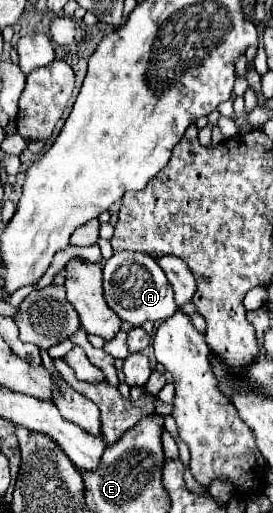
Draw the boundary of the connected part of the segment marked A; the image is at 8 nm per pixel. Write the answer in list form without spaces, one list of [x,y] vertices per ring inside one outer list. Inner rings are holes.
[[[115,252],[107,264],[103,266],[103,290],[109,308],[131,326],[141,326],[143,322],[163,322],[171,312],[175,312],[173,288],[165,278],[161,266],[149,256],[141,252]]]

